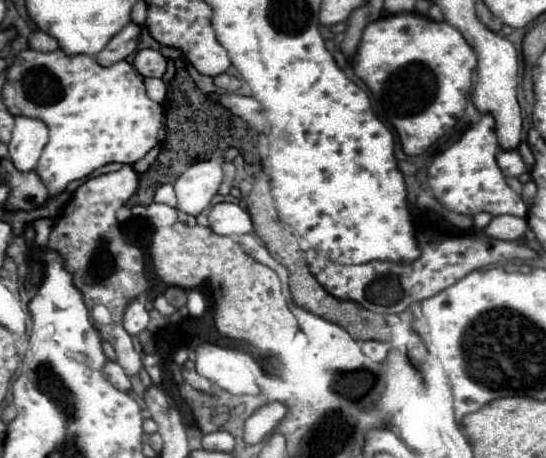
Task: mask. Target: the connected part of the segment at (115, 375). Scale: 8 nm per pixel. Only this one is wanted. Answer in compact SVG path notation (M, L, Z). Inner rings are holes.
M107 360L105 366L103 366L103 374L105 374L105 378L107 378L113 386L117 386L117 388L123 390L123 392L127 392L127 390L131 388L131 380L129 380L129 376L121 370L121 366L119 366L117 362Z

